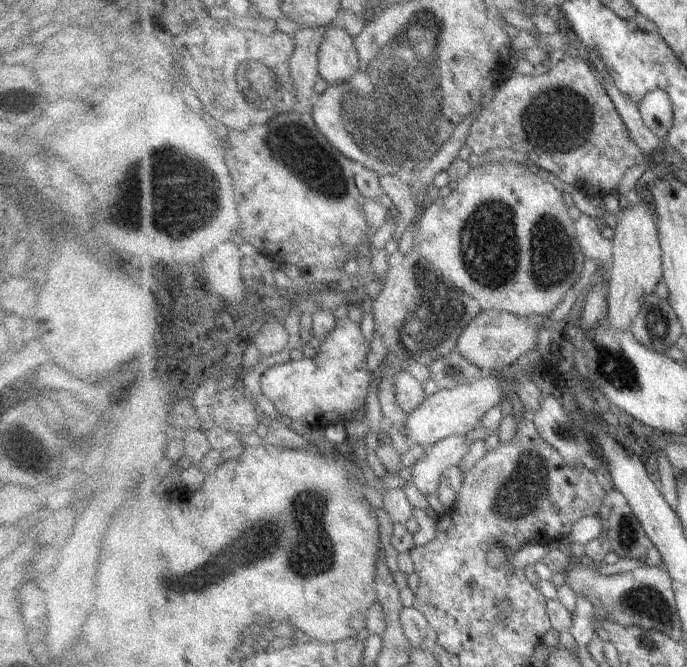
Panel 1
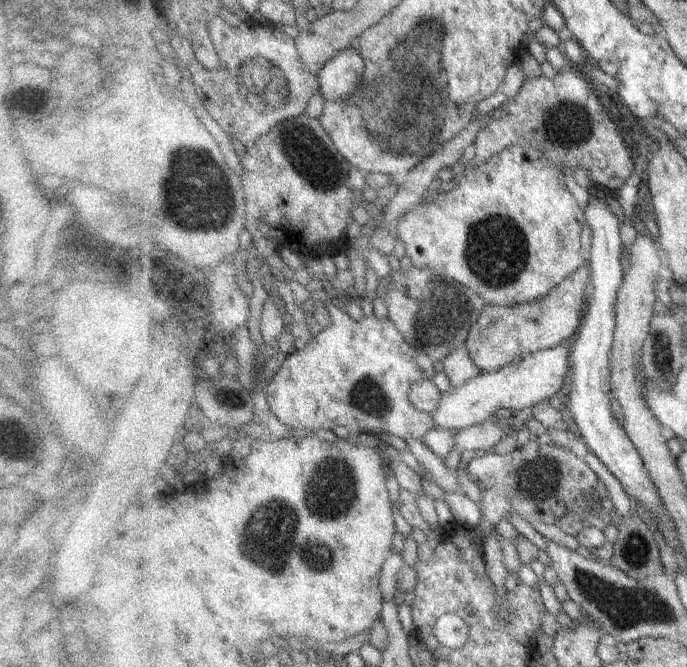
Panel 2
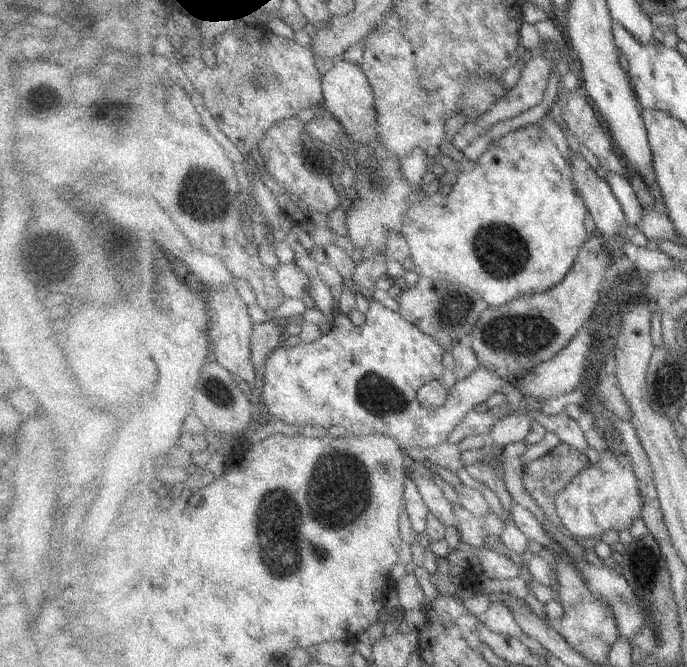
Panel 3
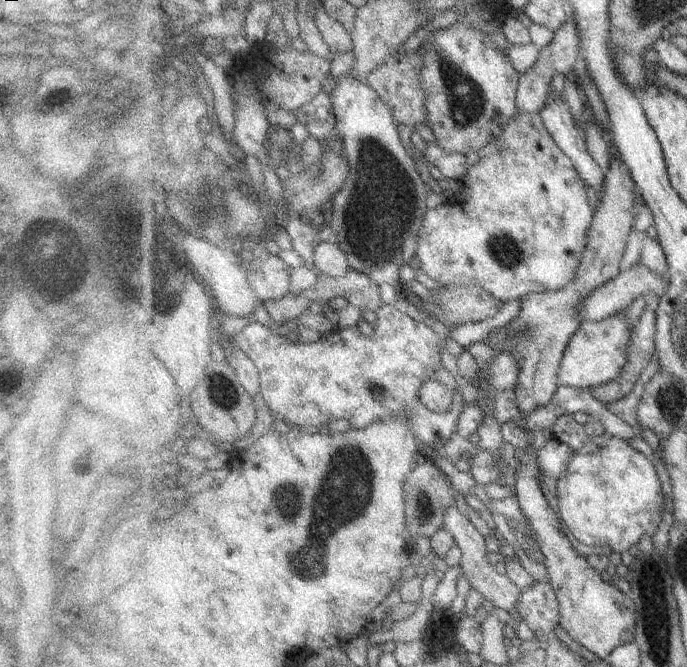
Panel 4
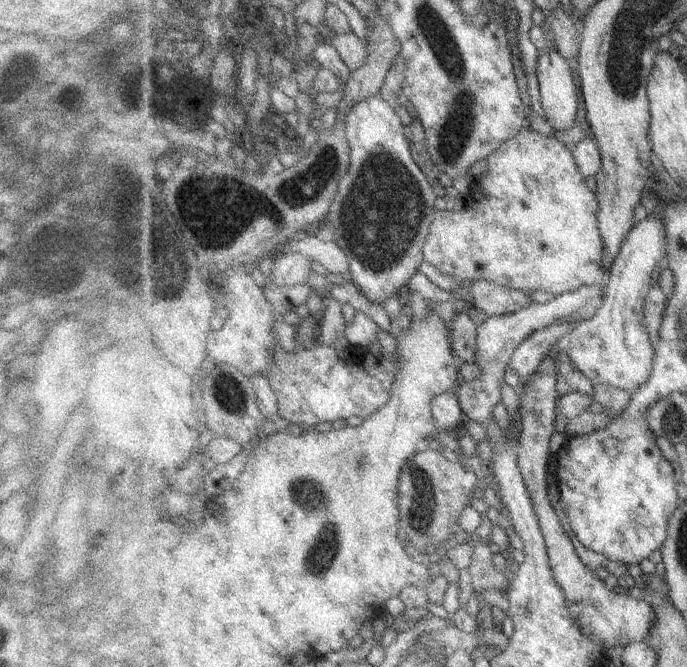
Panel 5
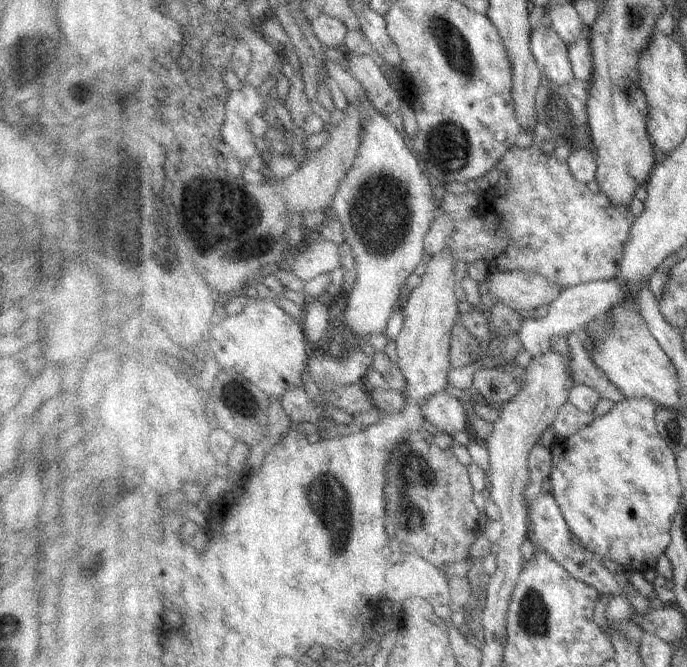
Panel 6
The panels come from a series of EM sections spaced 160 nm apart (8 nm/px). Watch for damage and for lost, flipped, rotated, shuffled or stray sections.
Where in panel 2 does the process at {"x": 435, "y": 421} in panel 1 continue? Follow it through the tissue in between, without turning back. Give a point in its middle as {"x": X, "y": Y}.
{"x": 522, "y": 384}

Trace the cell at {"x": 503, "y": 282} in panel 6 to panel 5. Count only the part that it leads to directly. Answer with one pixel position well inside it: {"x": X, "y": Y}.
{"x": 492, "y": 299}

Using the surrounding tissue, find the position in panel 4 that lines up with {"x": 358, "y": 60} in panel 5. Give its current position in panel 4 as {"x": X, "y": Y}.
{"x": 358, "y": 60}

